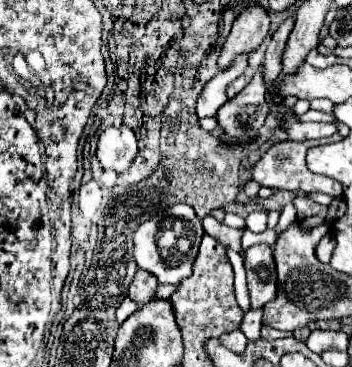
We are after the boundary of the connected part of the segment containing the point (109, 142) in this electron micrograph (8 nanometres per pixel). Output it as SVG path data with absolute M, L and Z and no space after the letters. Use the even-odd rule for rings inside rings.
M107 127L97 141L97 159L103 169L125 171L137 155L137 139L131 127Z

